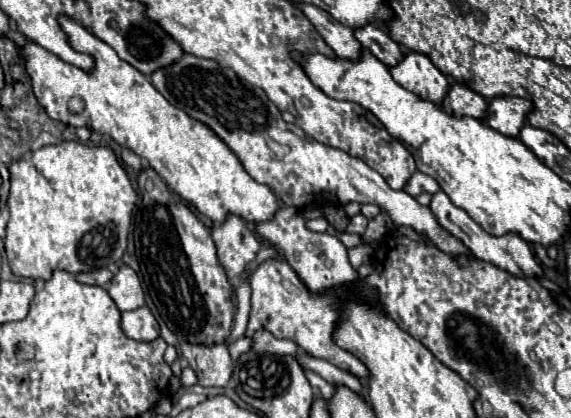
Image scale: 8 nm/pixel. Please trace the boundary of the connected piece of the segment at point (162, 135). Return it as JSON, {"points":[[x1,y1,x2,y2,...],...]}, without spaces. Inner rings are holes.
{"points":[[60,17,60,25,68,35,70,45,76,51,92,55,96,65,92,71,82,71,60,61,32,41,22,47,34,95,52,119,70,127,88,127,90,131,110,135,118,145,132,149,150,163,176,195,192,203,216,225,222,225,230,213,242,217,246,223,264,223,274,217,280,209,280,201,272,189,256,183,244,171,232,149,208,125,168,103,156,91,150,77,122,61,110,45,94,37,80,23]]}

